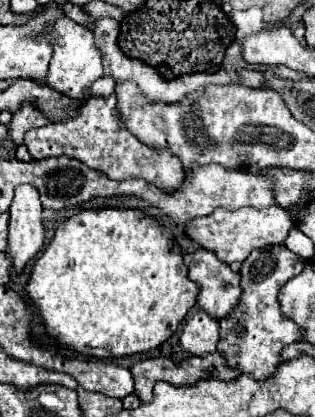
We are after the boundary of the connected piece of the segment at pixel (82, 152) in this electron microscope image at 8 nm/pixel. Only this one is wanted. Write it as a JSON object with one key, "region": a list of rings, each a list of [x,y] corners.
{"region":[[[90,97],[84,101],[78,117],[60,123],[60,125],[44,125],[38,129],[30,129],[24,137],[24,145],[28,147],[34,159],[46,159],[52,155],[70,155],[92,169],[106,173],[110,179],[128,181],[128,179],[144,179],[150,185],[156,185],[164,193],[174,193],[182,185],[184,169],[180,161],[168,151],[154,151],[148,145],[140,143],[130,131],[122,127],[116,97],[108,99]]]}

